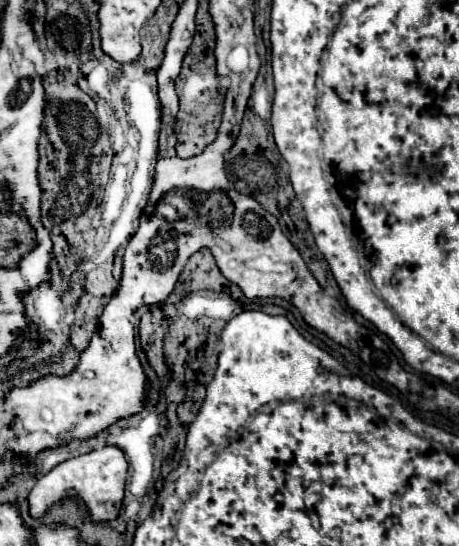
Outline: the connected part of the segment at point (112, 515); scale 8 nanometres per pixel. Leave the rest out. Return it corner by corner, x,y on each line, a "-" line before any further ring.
104,446
90,454
72,458
68,462
58,464
54,470
44,474
36,482
36,486
32,488
32,492
28,496
28,504
30,504
28,512
30,512
30,516
44,516
50,506
78,498
88,506
92,522
116,520
120,516
122,504
124,504
126,474
128,474
128,462
124,458
124,452
116,446

